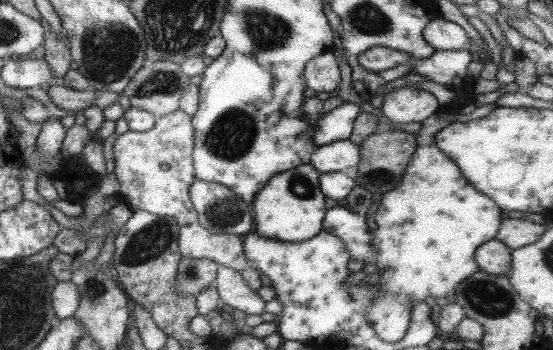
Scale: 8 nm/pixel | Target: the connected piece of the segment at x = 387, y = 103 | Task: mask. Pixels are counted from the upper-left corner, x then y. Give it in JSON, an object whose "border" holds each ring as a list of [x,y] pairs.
{"border":[[[408,85],[384,94],[382,112],[395,123],[421,123],[441,109],[430,92]]]}

